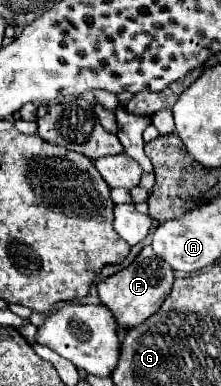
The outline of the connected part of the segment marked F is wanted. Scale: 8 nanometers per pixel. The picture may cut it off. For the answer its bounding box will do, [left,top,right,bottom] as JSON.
[97,245,173,329]

